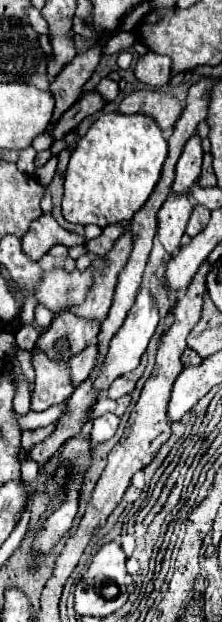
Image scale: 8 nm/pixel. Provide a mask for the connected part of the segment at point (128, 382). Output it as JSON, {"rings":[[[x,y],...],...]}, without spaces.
{"rings":[[[146,355],[142,357],[140,365],[138,365],[134,371],[130,371],[130,373],[126,373],[126,375],[120,375],[120,377],[110,385],[108,397],[110,397],[110,399],[118,399],[118,397],[122,397],[122,395],[126,395],[126,393],[132,393],[132,389],[134,389],[136,381],[140,379],[144,367],[146,367]]]}

